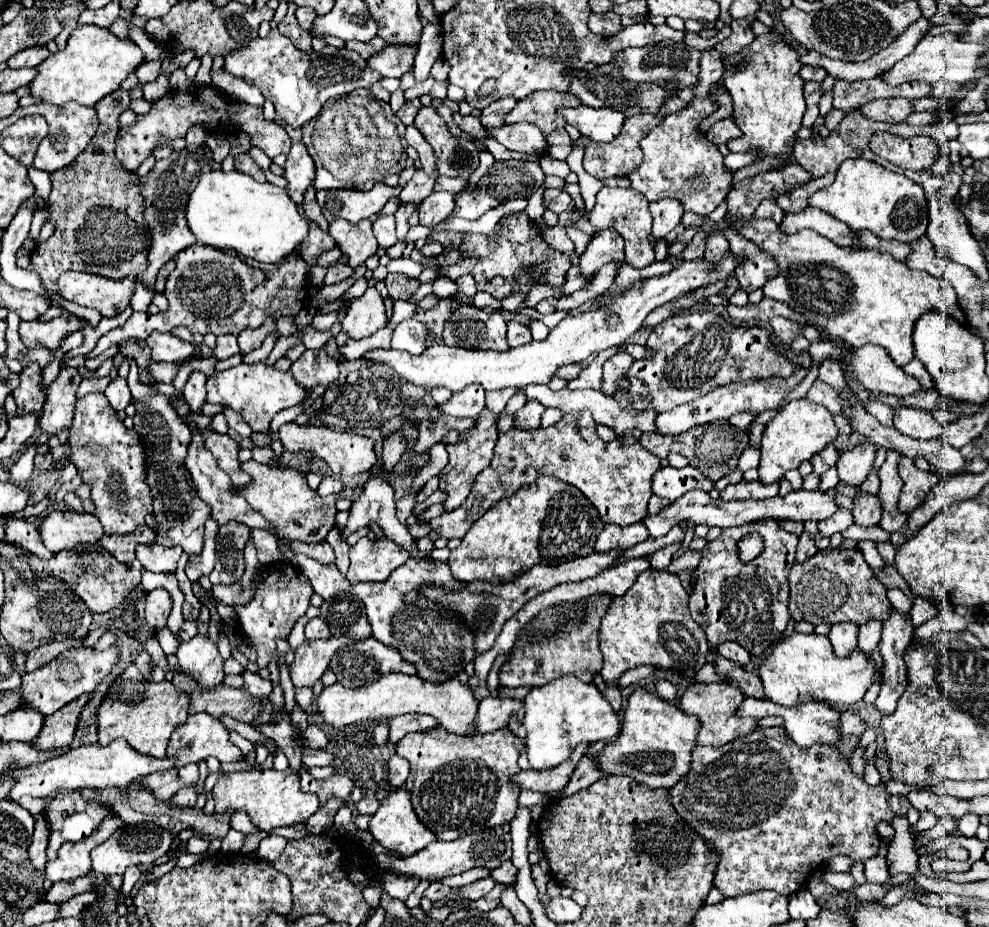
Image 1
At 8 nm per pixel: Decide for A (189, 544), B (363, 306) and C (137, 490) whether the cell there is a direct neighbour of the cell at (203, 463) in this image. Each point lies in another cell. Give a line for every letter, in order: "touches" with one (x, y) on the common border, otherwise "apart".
A: touches (191, 477)
B: apart
C: apart

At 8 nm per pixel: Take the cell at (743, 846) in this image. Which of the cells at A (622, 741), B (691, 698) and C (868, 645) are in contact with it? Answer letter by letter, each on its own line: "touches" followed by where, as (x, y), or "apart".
A: touches (688, 768)
B: touches (728, 742)
C: apart

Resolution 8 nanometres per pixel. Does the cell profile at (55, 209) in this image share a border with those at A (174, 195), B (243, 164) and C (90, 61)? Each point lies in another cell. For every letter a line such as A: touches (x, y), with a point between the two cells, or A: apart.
A: touches (148, 227)
B: apart
C: touches (104, 96)

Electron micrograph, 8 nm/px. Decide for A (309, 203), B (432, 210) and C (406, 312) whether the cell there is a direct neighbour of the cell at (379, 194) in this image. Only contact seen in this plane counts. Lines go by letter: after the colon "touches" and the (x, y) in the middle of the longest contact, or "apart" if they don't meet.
A: touches (320, 208)
B: apart
C: apart

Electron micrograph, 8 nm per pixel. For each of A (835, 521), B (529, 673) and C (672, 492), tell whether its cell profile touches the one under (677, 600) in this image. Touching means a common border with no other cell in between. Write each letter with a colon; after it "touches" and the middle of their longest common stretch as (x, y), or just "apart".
A: apart
B: touches (597, 635)
C: apart

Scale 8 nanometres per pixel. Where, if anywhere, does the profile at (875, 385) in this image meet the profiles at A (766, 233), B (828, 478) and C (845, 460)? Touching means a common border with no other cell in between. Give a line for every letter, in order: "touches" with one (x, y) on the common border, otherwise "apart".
A: touches (882, 347)
B: apart
C: apart

